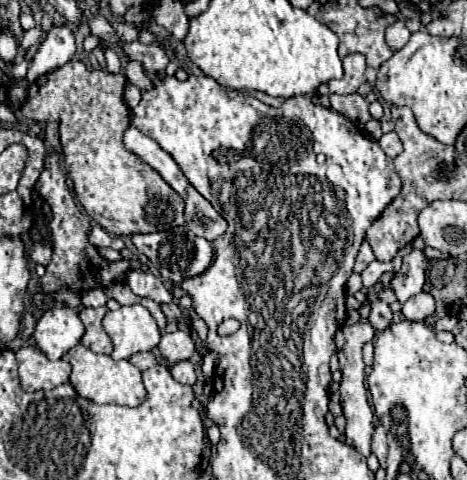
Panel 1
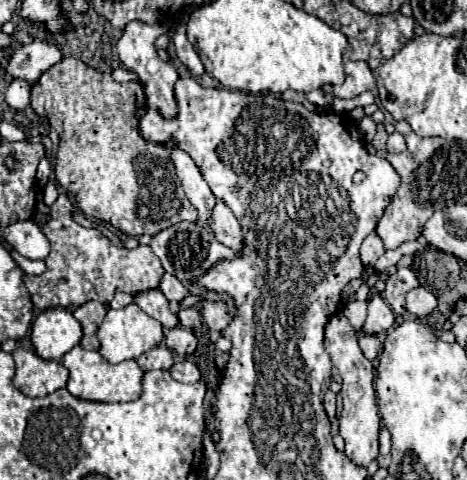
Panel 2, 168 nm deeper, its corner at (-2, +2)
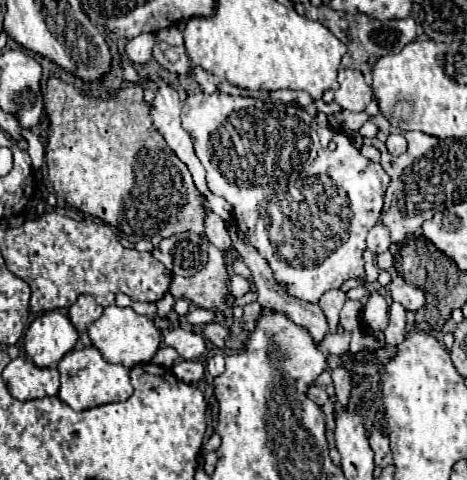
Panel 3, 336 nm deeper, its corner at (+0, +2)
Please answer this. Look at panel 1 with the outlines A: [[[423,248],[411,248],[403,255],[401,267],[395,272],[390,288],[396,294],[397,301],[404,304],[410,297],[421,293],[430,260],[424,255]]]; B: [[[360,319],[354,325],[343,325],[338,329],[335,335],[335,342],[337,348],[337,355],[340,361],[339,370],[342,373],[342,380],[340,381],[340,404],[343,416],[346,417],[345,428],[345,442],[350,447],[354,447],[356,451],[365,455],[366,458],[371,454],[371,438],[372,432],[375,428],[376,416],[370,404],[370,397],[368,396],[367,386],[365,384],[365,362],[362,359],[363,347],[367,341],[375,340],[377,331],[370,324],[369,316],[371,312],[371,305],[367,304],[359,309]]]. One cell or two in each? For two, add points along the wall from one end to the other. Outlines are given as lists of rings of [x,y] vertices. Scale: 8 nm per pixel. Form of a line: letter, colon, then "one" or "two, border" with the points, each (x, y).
A: one
B: one

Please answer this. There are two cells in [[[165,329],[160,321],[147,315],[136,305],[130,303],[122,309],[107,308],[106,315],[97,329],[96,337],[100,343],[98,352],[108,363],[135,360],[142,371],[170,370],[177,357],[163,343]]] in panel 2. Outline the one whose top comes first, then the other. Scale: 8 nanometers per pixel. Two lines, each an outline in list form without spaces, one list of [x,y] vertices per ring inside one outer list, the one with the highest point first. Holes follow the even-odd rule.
[[[130,303],[122,309],[107,308],[106,315],[97,329],[96,337],[100,343],[98,352],[108,363],[120,363],[127,360],[136,360],[140,355],[147,353],[163,343],[165,329],[160,321],[147,315],[136,305]]]
[[[164,343],[154,349],[147,351],[138,357],[135,361],[142,371],[150,370],[170,370],[177,357],[171,349],[168,349]]]

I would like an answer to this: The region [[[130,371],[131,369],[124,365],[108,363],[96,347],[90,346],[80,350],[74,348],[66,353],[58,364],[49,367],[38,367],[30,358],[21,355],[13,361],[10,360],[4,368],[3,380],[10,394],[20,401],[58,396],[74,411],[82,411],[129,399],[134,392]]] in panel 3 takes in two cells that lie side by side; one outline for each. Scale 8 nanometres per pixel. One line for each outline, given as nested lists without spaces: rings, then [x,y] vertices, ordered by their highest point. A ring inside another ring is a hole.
[[[90,346],[80,350],[74,348],[60,359],[57,368],[60,372],[60,388],[57,396],[74,411],[126,401],[133,395],[131,369],[124,367],[124,365],[108,363],[102,358],[102,354],[96,347]]]
[[[25,355],[10,360],[4,368],[3,380],[10,394],[20,401],[57,396],[60,388],[60,372],[57,364],[38,367]]]

